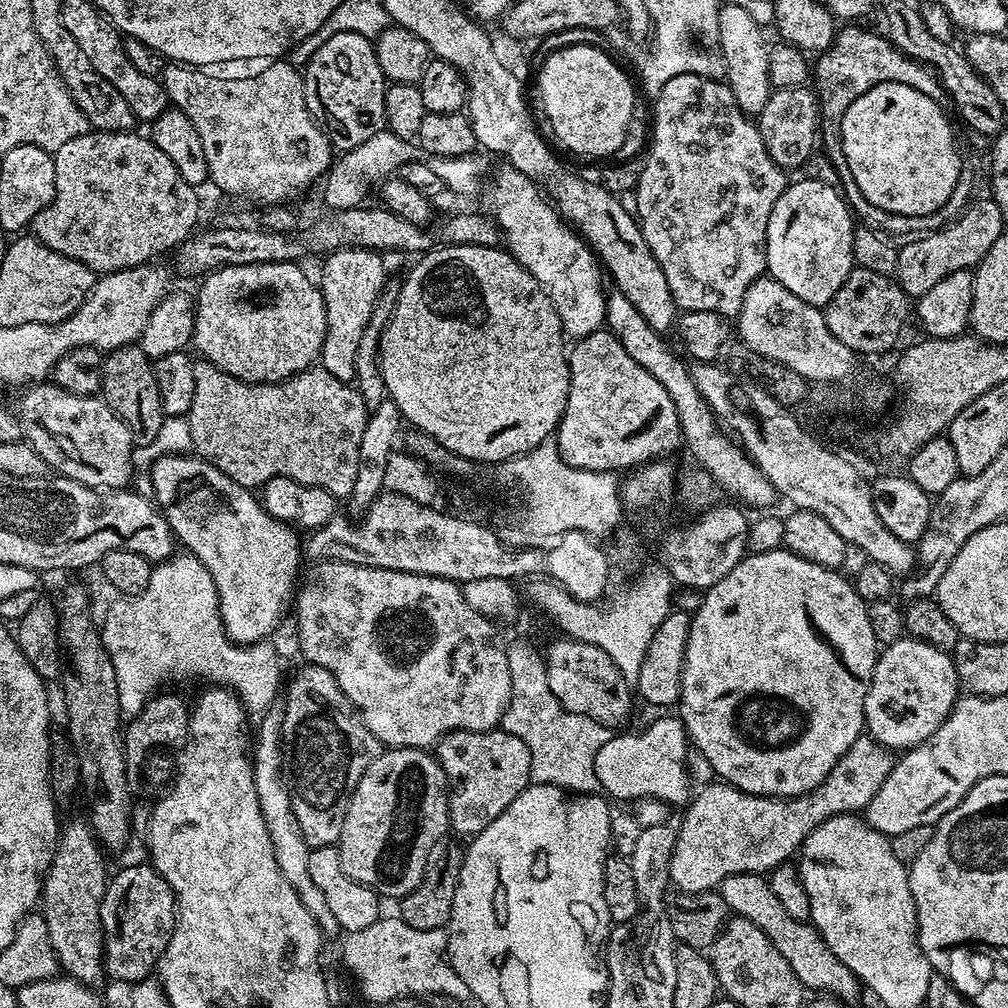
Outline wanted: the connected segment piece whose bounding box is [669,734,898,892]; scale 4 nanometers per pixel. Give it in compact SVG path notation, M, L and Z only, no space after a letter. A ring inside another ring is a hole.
M862 734L853 742L850 750L846 750L846 754L842 754L842 758L834 762L830 774L826 774L826 778L822 778L822 782L814 786L814 790L801 796L755 796L738 790L733 784L715 782L716 784L706 785L697 796L695 793L691 797L683 813L681 832L678 834L669 868L671 887L682 892L710 892L719 889L720 883L734 874L767 874L779 864L789 863L819 824L826 822L831 816L863 813L874 794L882 790L882 782L890 778L890 770L894 770L897 759L897 753L893 749L882 746L870 735Z

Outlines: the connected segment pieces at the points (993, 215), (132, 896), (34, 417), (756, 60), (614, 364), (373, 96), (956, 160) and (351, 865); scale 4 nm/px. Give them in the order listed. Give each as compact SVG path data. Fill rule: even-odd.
M978 200L973 201L951 224L945 224L936 232L917 235L899 245L894 279L910 298L926 294L952 272L963 268L975 269L980 260L986 258L990 246L994 246L994 242L998 242L1000 235L1005 232L1006 222L995 200Z
M147 863L136 864L133 868L124 868L113 875L104 889L104 897L100 903L100 921L104 927L104 971L116 980L125 980L128 986L147 980L157 971L160 957L164 955L166 946L176 927L178 909L172 888L165 882L156 869Z
M41 382L25 387L20 400L19 427L24 430L27 443L48 463L49 469L61 476L69 476L74 482L97 490L124 490L134 476L134 441L132 432L122 418L104 403L99 395L79 396L61 392L52 382Z
M725 3L718 14L718 30L716 40L718 55L724 62L724 76L729 88L732 89L738 106L749 118L759 117L760 111L766 106L766 102L773 94L773 86L768 73L768 49L764 44L764 36L761 25L754 22L754 18L748 13L743 3Z
M592 332L579 337L577 344L568 357L572 377L566 410L554 433L562 462L578 470L616 474L619 468L631 470L638 464L671 457L671 452L681 447L682 435L678 410L674 410L670 394L662 390L662 382L626 354L626 346L613 332Z
M356 33L335 34L309 58L308 63L302 68L302 75L306 106L323 132L328 135L328 141L332 144L333 149L345 150L359 146L366 141L366 138L373 137L385 127L384 90L386 81L376 61L376 50L371 39Z
M898 82L879 84L870 90L866 90L866 94L862 94L862 98L854 101L850 106L850 110L846 110L845 117L842 118L842 150L846 154L846 162L850 162L850 174L854 174L854 182L858 182L858 190L862 190L862 194L866 194L866 198L874 206L878 206L882 210L893 212L899 216L925 216L934 210L938 210L944 205L946 198L950 198L950 194L960 177L962 157L960 157L959 150L956 149L956 136L952 133L952 124L948 121L947 114L940 109L939 102L931 100L922 91L919 87L911 88Z
M388 748L370 762L348 803L338 841L342 870L354 882L373 888L382 898L409 896L422 878L430 850L449 832L448 779L435 755L423 748Z

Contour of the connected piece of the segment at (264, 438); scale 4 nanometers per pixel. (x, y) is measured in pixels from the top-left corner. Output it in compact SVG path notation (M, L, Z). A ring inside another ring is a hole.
M200 358L196 360L194 366L194 402L190 402L190 410L187 418L190 422L190 438L192 447L203 459L212 464L222 474L226 474L234 482L238 482L243 488L249 490L260 490L270 478L275 476L285 476L294 478L294 482L302 482L306 486L318 486L326 490L331 496L337 498L351 497L354 490L354 482L358 478L358 446L362 446L362 430L366 430L366 422L370 415L370 410L364 405L364 399L358 389L349 381L334 378L323 366L313 366L299 372L297 376L292 376L289 380L279 380L277 384L248 384L245 380L234 378L226 374L218 366L214 366L209 360Z

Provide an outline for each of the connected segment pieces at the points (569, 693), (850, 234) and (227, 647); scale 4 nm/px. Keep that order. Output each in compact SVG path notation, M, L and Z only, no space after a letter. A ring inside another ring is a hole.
M556 639L560 640L554 641L546 651L546 674L554 698L574 714L594 718L594 722L609 730L619 729L619 724L632 712L633 685L626 682L622 670L614 666L606 650L598 650L598 646L590 646L581 640Z
M803 179L791 181L774 202L766 238L766 272L802 302L826 306L854 267L854 213L837 189L826 186L826 182Z
M184 550L179 554L173 555L171 558L164 561L163 564L158 564L153 567L150 574L150 582L146 586L146 590L140 596L133 596L131 598L117 599L117 604L109 610L104 616L104 624L102 620L102 635L104 638L104 645L110 654L110 662L114 662L114 678L118 678L118 706L121 721L129 722L133 720L143 710L147 700L155 693L154 689L158 682L164 676L164 669L178 670L182 674L188 676L197 676L200 680L208 680L209 685L227 688L230 692L235 692L236 697L239 698L241 704L244 706L245 712L253 721L259 722L264 719L269 709L274 706L278 695L282 690L282 680L280 684L280 660L276 657L276 648L272 642L268 640L259 640L257 644L236 644L228 635L224 633L224 623L220 617L220 603L216 594L216 587L214 580L210 578L210 574L206 570L206 566L202 566L202 562L198 562L198 558L192 555L191 552Z

